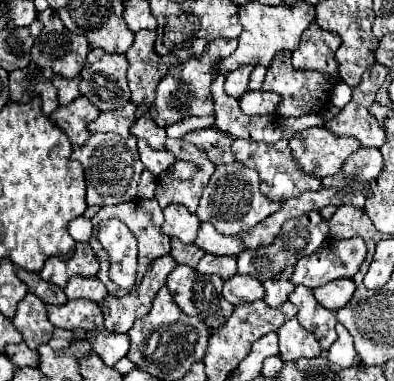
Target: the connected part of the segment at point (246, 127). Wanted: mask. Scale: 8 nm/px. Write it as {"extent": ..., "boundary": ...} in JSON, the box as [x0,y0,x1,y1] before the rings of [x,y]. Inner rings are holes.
{"extent":[211,74,323,142],"boundary":[[[219,74],[213,84],[211,84],[211,96],[213,96],[213,106],[215,106],[215,118],[217,118],[217,128],[223,132],[233,134],[235,138],[243,138],[243,140],[255,140],[255,142],[277,142],[281,138],[291,140],[291,136],[299,130],[311,128],[311,126],[323,126],[323,118],[319,114],[311,114],[311,116],[301,116],[301,118],[279,118],[279,114],[269,114],[269,116],[247,116],[241,112],[239,108],[239,100],[233,100],[231,96],[225,94],[223,90],[223,82],[225,82],[225,74]]]}

